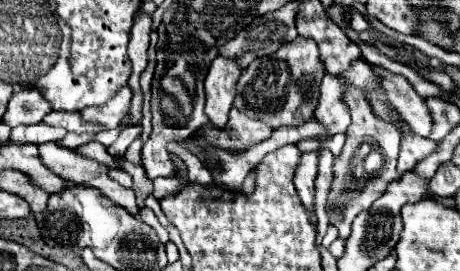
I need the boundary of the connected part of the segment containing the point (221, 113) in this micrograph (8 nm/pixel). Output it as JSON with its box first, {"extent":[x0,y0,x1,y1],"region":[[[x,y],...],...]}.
{"extent":[204,56,240,129],"region":[[[218,56],[206,76],[206,106],[204,112],[214,128],[223,129],[228,122],[230,108],[236,96],[236,82],[240,78],[240,66],[236,60]]]}

